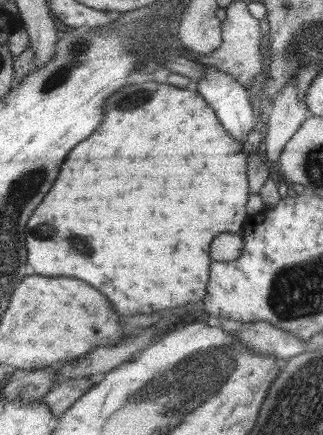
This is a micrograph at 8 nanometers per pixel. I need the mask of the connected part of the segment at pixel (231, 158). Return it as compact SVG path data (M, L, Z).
M156 82L128 84L122 90L106 98L104 120L96 132L84 142L76 144L66 162L62 164L60 176L56 178L50 192L44 196L40 206L28 220L25 228L28 264L42 276L72 276L86 280L90 286L96 286L112 304L118 314L133 316L135 314L159 313L162 310L178 308L184 304L197 306L206 296L208 274L210 274L210 242L222 232L240 232L247 220L246 202L249 199L248 180L246 180L247 155L243 153L239 142L230 136L218 121L214 110L202 98L198 91L181 89L176 86Z

